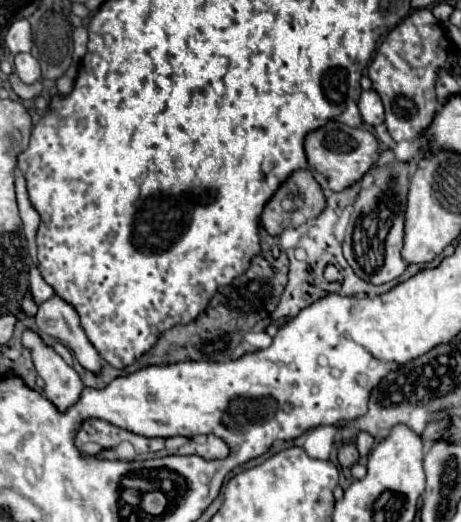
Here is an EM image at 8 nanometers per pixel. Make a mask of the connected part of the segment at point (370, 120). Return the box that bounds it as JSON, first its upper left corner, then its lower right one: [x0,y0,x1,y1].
[358,90,384,126]

